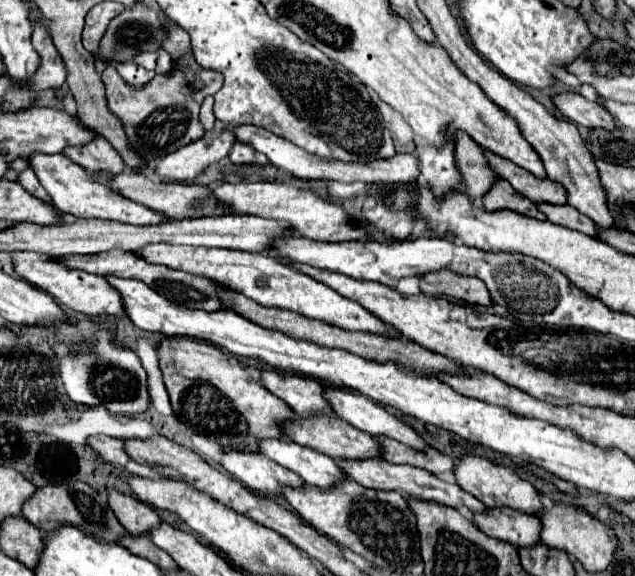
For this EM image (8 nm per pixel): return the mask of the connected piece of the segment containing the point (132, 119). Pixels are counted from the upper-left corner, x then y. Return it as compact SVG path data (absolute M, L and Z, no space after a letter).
M186 53L174 61L172 71L156 75L142 89L128 87L112 65L102 73L102 83L106 85L108 107L112 107L112 113L124 121L124 129L128 133L128 141L132 141L132 147L140 153L140 157L144 157L144 161L154 161L204 135L204 127L198 121L200 105L204 97L214 95L222 87L224 77L220 71L200 67L194 61L194 55Z

